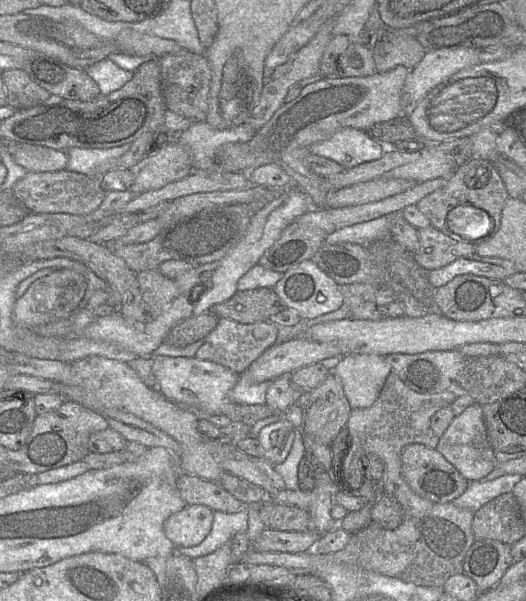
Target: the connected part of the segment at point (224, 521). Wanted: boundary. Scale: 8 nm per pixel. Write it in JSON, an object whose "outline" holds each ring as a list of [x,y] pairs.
{"outline":[[[246,506],[235,513],[213,511],[212,528],[206,538],[194,547],[176,547],[180,554],[191,559],[212,553],[222,544],[230,541],[237,533],[247,531],[248,513]]]}

